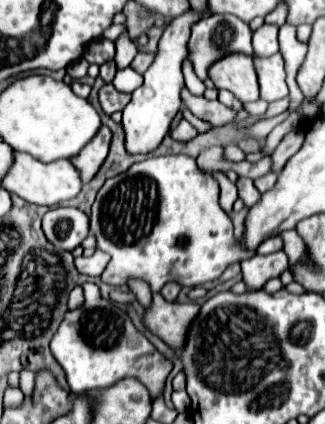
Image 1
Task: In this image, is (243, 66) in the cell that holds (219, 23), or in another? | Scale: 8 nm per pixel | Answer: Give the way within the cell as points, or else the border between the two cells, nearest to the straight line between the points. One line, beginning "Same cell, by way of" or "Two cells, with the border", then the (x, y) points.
Two cells, with the border (209, 78), (208, 68), (212, 64), (214, 64), (214, 62), (217, 62), (221, 57), (226, 56), (226, 54), (241, 52), (251, 55)

